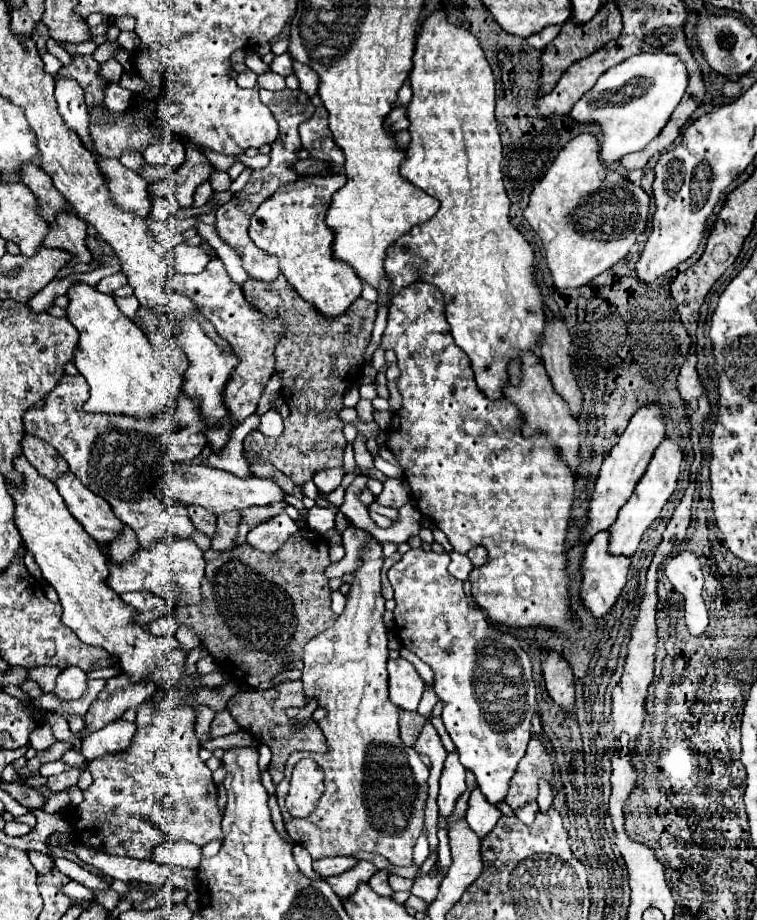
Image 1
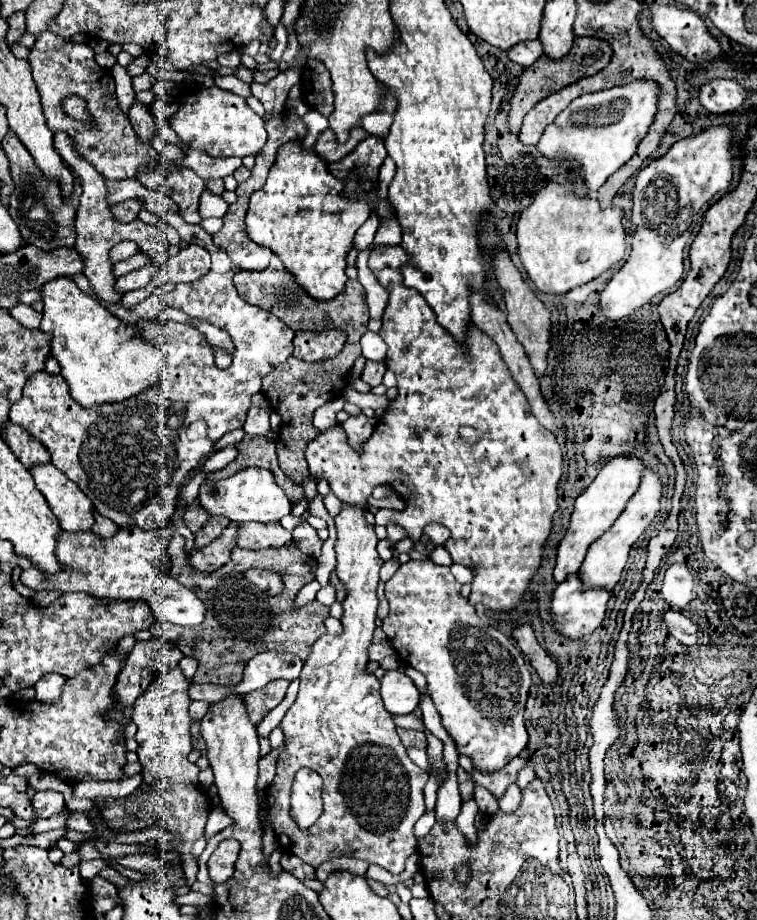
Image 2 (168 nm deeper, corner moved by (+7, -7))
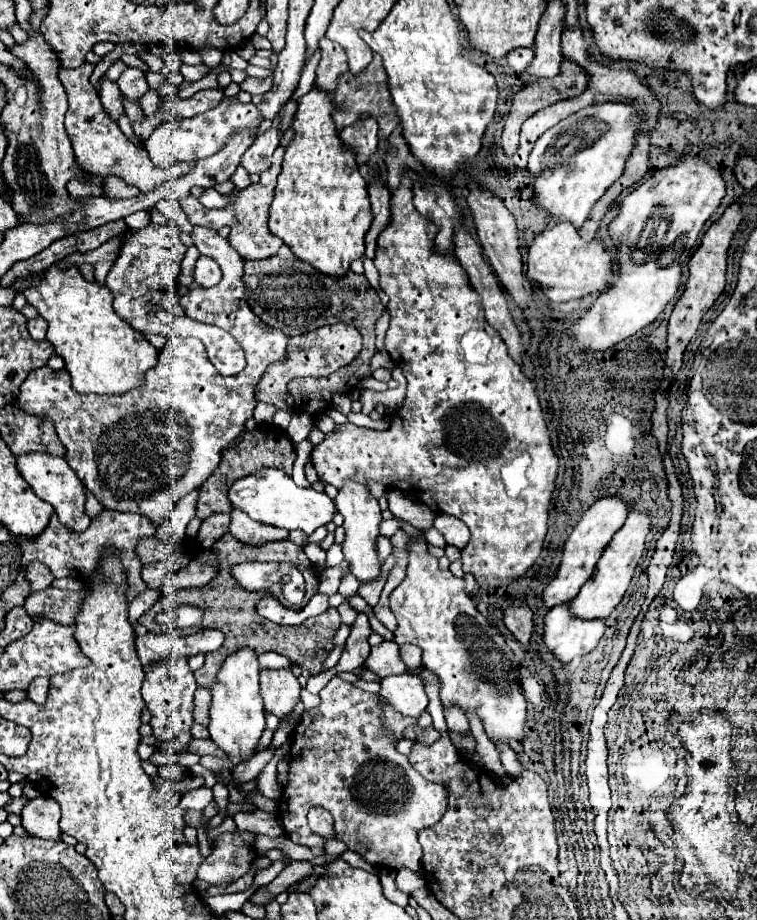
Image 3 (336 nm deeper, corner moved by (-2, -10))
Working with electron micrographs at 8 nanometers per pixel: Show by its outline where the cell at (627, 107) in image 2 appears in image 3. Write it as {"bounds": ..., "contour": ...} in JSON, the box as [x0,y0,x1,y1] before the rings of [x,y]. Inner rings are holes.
{"bounds":[528,101,638,227],"contour":[[[608,101],[608,103],[596,103],[592,107],[584,107],[578,113],[566,117],[552,129],[548,129],[534,145],[528,161],[528,171],[534,175],[534,195],[532,199],[540,203],[554,219],[570,221],[576,227],[582,227],[586,217],[590,215],[596,201],[604,195],[604,191],[614,185],[620,175],[624,173],[624,163],[630,159],[636,137],[638,137],[638,107],[636,103],[628,101]]]}

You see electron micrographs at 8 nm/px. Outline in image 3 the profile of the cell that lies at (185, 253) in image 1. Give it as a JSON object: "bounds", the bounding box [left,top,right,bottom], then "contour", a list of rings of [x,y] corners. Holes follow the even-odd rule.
{"bounds":[192,255,222,287],"contour":[[[200,255],[198,261],[196,261],[192,277],[194,277],[194,283],[198,283],[202,287],[212,287],[222,279],[222,271],[220,271],[220,267],[214,259]]]}

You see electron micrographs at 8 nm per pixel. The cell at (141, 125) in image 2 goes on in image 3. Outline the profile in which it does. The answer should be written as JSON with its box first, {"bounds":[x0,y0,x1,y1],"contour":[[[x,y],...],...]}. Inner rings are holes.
{"bounds":[118,67,150,101],"contour":[[[128,67],[128,69],[120,75],[118,87],[120,87],[120,91],[124,93],[124,97],[126,97],[128,101],[140,101],[140,99],[146,95],[146,91],[150,89],[148,83],[146,83],[144,73],[142,73],[140,69],[132,69],[132,67]]]}

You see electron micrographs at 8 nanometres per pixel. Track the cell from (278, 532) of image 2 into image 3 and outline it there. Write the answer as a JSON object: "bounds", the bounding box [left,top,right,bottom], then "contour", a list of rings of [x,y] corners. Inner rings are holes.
{"bounds":[230,509,288,547],"contour":[[[232,509],[232,523],[230,523],[230,533],[240,539],[240,543],[248,543],[252,547],[260,547],[262,543],[272,543],[272,541],[284,541],[288,539],[288,531],[272,525],[264,525],[258,521],[252,521],[248,515],[244,515],[238,509]]]}

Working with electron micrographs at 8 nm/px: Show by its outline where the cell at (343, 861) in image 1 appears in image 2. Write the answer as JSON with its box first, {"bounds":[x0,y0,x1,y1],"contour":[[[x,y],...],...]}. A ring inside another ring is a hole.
{"bounds":[281,854,315,880],"contour":[[[283,854],[281,858],[281,866],[285,868],[285,872],[291,872],[295,878],[299,880],[305,880],[305,878],[315,878],[315,872],[309,864],[301,862],[297,856],[291,856],[291,854]]]}

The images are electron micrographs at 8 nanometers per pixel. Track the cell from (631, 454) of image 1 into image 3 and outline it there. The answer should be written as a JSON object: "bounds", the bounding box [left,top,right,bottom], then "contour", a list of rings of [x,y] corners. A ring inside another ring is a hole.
{"bounds":[544,495,628,609],"contour":[[[616,495],[596,499],[596,503],[592,503],[584,511],[582,519],[578,521],[578,525],[574,527],[574,531],[570,533],[570,537],[564,543],[564,555],[562,555],[562,563],[558,567],[556,579],[544,589],[544,603],[548,609],[552,609],[554,605],[560,605],[560,603],[568,603],[578,595],[580,587],[592,577],[594,567],[596,567],[604,547],[610,543],[612,535],[624,525],[626,517],[628,517],[628,503],[624,503],[624,499],[620,499]]]}

